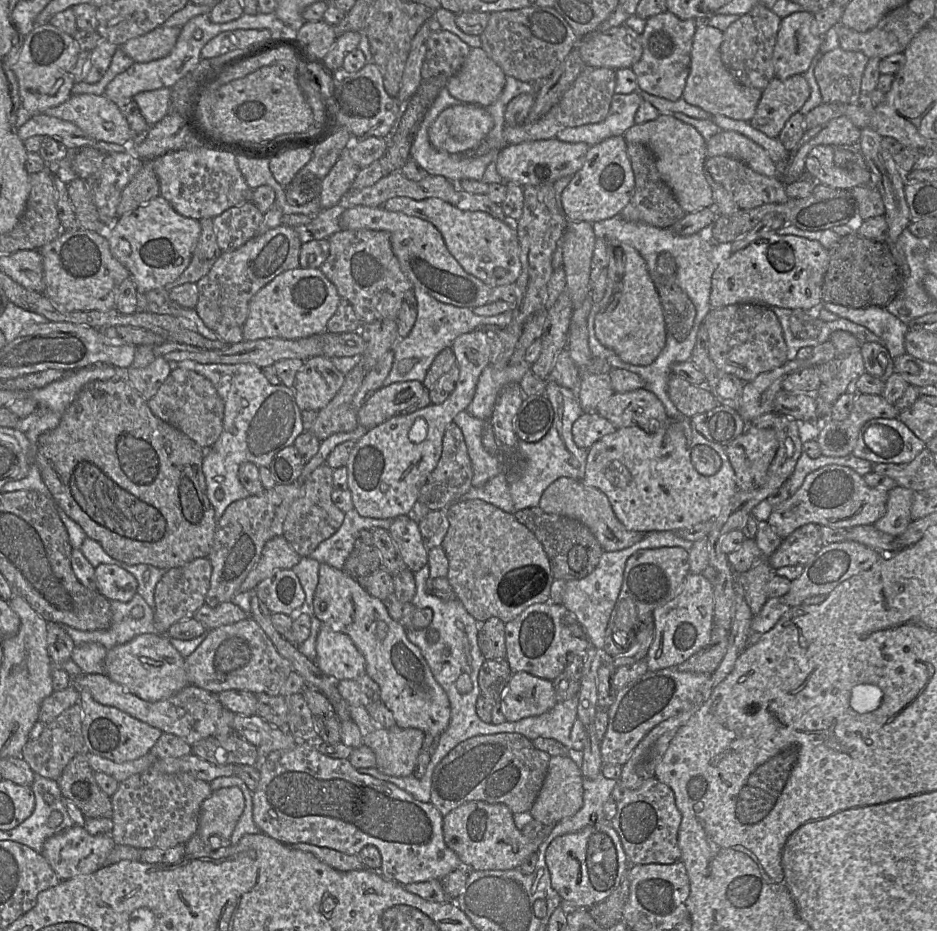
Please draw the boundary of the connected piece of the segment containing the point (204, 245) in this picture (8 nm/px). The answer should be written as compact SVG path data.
M202 218L199 222L201 225L201 233L192 252L191 261L176 280L164 286L167 291L184 283L198 282L209 272L222 253L214 232L213 218Z

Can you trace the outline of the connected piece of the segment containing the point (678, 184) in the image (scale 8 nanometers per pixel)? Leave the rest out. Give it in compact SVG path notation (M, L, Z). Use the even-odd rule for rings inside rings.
M660 114L654 120L633 125L623 137L626 143L640 143L652 151L661 178L685 213L713 206L712 189L704 173L704 163L707 159L706 142L694 127L671 115Z

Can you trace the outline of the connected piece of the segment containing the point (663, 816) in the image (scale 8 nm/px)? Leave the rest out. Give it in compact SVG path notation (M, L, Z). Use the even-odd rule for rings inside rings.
M653 777L640 788L630 790L618 781L612 791L612 797L617 805L617 812L611 825L620 837L630 866L650 863L672 864L680 861L678 833L682 815L676 805L674 792L668 785Z

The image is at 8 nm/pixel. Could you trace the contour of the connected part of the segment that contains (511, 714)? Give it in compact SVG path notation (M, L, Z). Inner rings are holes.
M516 672L500 703L506 721L517 722L548 712L556 705L557 699L551 680Z

